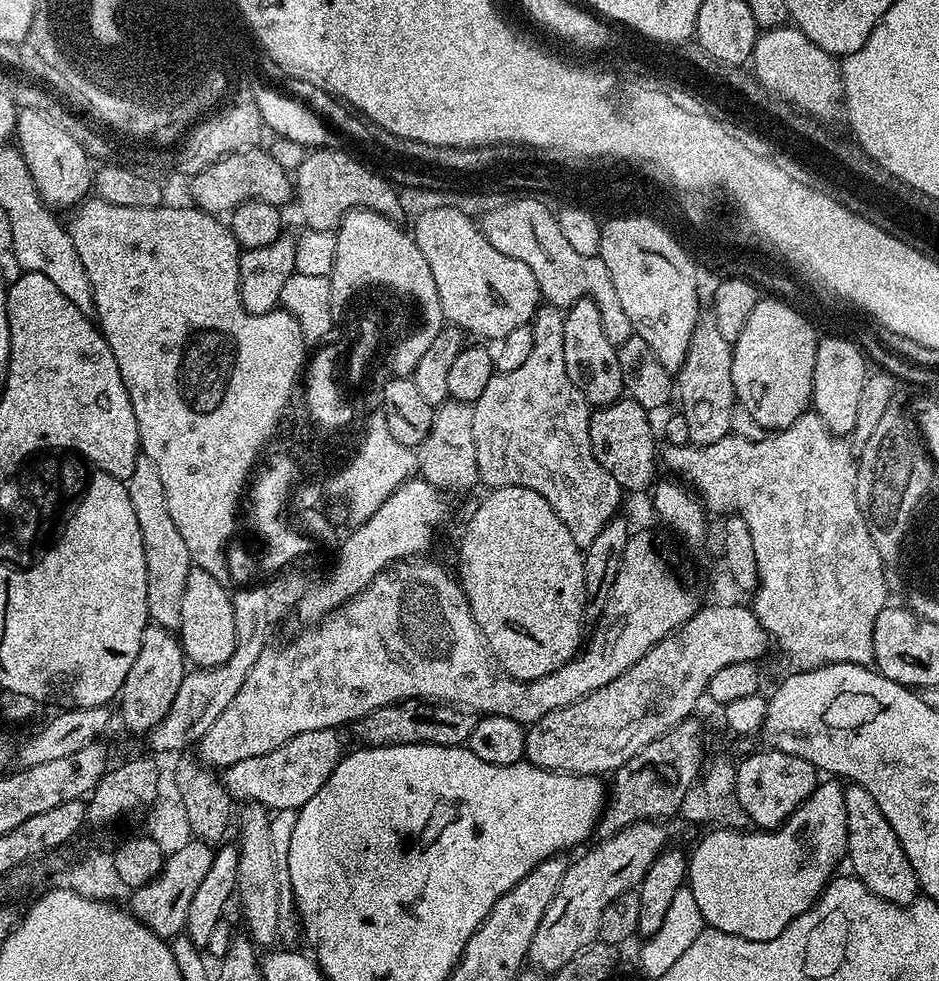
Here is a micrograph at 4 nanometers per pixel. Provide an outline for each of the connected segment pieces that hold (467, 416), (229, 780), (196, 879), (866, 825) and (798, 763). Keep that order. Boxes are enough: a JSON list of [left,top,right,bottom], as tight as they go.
[[415,398,480,493],[222,728,346,810],[130,838,214,938],[844,783,920,905],[736,751,818,830]]

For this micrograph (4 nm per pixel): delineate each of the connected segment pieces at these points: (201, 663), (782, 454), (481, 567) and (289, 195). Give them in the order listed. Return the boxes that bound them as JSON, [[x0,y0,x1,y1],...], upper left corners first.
[[178,566,236,668],[662,410,890,670],[458,486,586,680],[190,147,294,214]]

